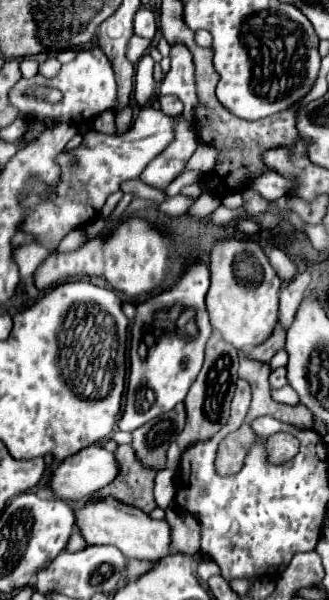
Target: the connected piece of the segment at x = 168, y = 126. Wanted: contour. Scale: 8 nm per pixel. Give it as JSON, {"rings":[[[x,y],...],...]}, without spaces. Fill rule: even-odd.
{"rings":[[[144,107],[126,133],[104,135],[90,131],[88,135],[84,135],[84,143],[78,149],[64,151],[58,157],[58,163],[62,167],[62,181],[56,187],[58,197],[44,201],[34,211],[30,211],[22,225],[22,231],[36,235],[40,245],[56,249],[64,235],[68,235],[76,227],[88,225],[98,217],[106,197],[118,191],[122,181],[138,177],[142,169],[174,141],[176,125],[178,121],[174,117],[168,117],[154,107]],[[70,161],[78,161],[78,167],[70,169]]]}

